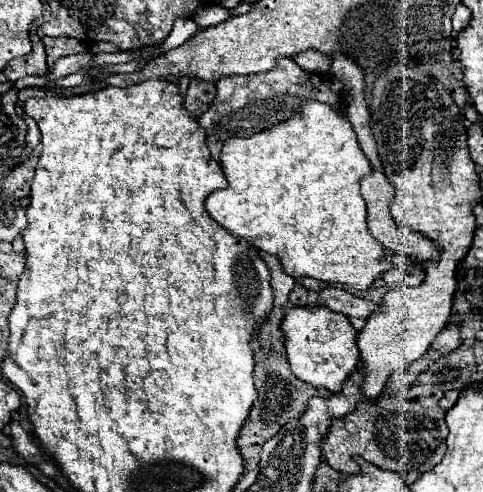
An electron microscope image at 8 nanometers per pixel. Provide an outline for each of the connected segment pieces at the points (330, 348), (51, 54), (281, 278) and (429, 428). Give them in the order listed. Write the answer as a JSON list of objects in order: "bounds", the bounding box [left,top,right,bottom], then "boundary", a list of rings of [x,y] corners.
[{"bounds":[280,307,360,393],"boundary":[[[288,307],[280,329],[284,333],[284,353],[292,373],[314,387],[324,387],[332,393],[342,391],[344,381],[356,371],[360,361],[356,331],[348,317],[326,307]]]},{"bounds":[42,37,86,67],"boundary":[[[42,37],[42,43],[44,43],[44,49],[46,49],[48,67],[54,67],[58,57],[86,51],[86,45],[80,39],[74,39],[74,37]]]},{"bounds":[260,253,294,311],"boundary":[[[260,253],[260,257],[266,261],[266,265],[270,269],[270,277],[272,277],[272,291],[274,291],[272,311],[280,311],[288,303],[288,295],[294,289],[294,279],[284,273],[282,263],[278,261],[278,257],[272,257],[268,253]]]},{"bounds":[322,383,446,475],"boundary":[[[436,383],[414,385],[408,393],[386,395],[376,401],[364,401],[356,405],[356,411],[342,417],[332,419],[330,431],[322,441],[322,453],[326,463],[346,475],[356,473],[356,461],[352,455],[360,455],[372,465],[380,469],[398,471],[398,473],[416,473],[422,475],[436,467],[436,463],[446,453],[446,421],[444,411],[438,401],[444,391]]]}]

